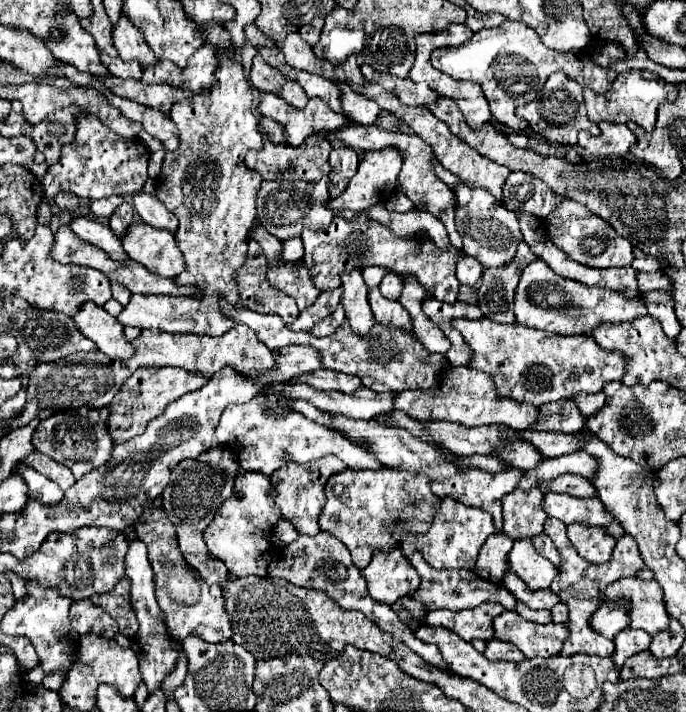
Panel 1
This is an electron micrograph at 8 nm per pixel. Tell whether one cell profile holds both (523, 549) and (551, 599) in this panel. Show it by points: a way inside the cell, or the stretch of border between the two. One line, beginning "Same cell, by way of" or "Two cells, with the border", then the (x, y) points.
Two cells, with the border (509, 569), (513, 570), (514, 574), (517, 574), (518, 578), (521, 578), (522, 582), (525, 582), (530, 590), (551, 588)

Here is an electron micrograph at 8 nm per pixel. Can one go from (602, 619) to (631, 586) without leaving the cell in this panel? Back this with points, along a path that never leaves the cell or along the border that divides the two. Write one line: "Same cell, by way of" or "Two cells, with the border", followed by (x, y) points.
Two cells, with the border (600, 604), (617, 604), (620, 603), (622, 600), (626, 600), (626, 602), (628, 603), (629, 626)

